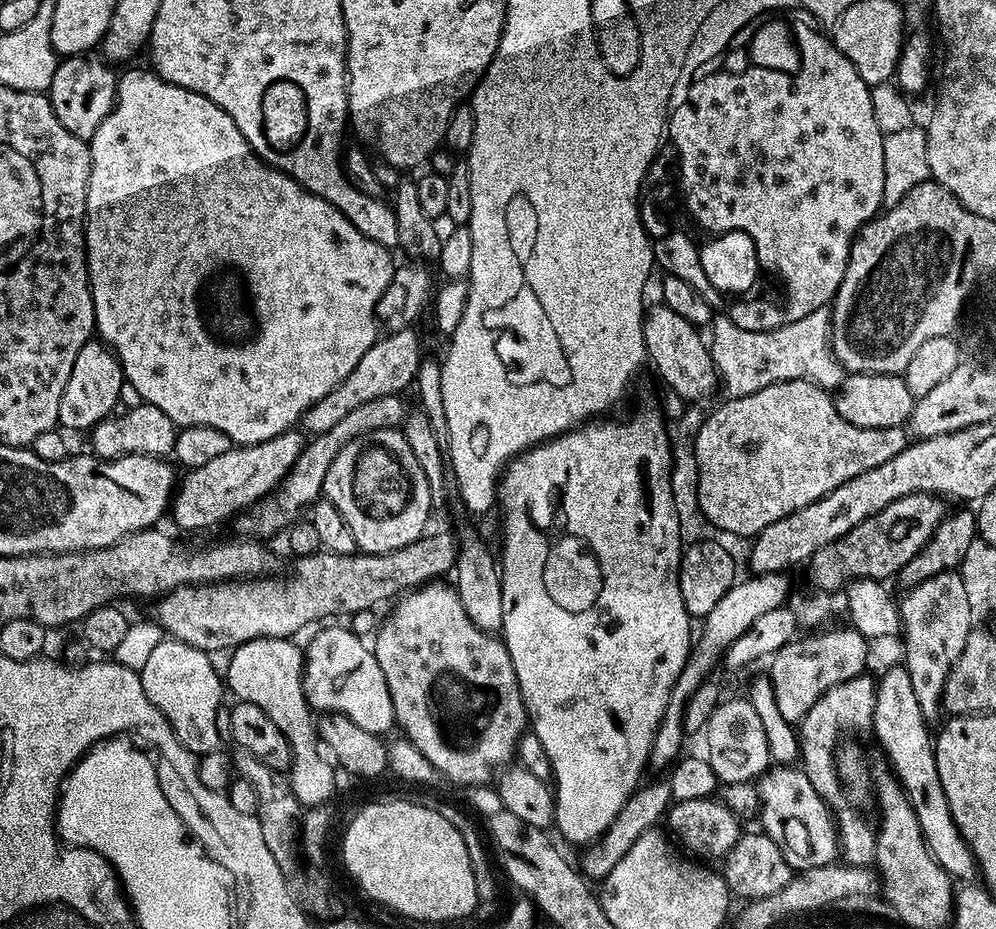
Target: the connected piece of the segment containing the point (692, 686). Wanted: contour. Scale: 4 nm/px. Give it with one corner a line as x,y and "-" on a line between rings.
769,572
759,573
750,576
750,579
743,582
737,581
727,594
722,596
717,606
710,610
710,614
703,617
702,637
697,637
693,649
688,653
686,666
675,680
675,686
671,688
670,698
663,708
663,716
660,719
658,730
654,734
652,749
648,755
649,765
654,769
671,769
672,765
680,759
685,751
684,739
684,710
688,698
696,692
697,688
711,677
710,672
717,664
719,658
727,651
728,647
741,637
754,622
767,611
783,607
787,603
787,596
790,592
790,582
787,573

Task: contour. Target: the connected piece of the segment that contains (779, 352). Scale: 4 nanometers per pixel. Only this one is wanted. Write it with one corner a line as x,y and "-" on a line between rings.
827,307
798,318
798,322
783,324
780,328
771,328
765,332
742,330
730,318
717,315
710,325
710,347
712,361
716,367
719,387
724,388
727,399
742,398
762,390
765,383
777,384
791,380
805,380
817,384
819,388
836,390
846,380
844,367
832,353
830,339
830,312

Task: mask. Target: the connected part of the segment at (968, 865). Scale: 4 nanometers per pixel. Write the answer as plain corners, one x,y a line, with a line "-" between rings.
902,664
888,669
882,678
877,679
871,735
876,735
881,750
888,755
887,763
908,796
910,806
918,818
918,826
922,826
922,838
930,854
934,854
938,866
942,866
942,870
946,870
953,881
972,882
978,876
976,856
962,838
951,816
946,790
942,790
942,778
938,778
934,736
928,733
927,727
928,721
915,697
908,669

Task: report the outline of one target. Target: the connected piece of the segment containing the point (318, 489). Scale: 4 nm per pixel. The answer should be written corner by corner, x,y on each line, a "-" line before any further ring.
403,395
374,398
373,401
366,402
365,405
358,406
352,413
346,414
330,430
312,436
305,443
298,462
294,462
292,471
281,482
279,488
265,496
259,504
253,504
251,508
235,517
234,525
236,524
237,530
240,531
237,533
244,538
268,538
264,536
276,536
280,531
281,535
285,530
291,528
311,509
315,500
321,499
326,473
330,471
334,458
338,458
342,446
360,440
362,434
370,434
374,430
383,428
400,428
403,425
404,419
410,414
410,407
408,408
404,399

